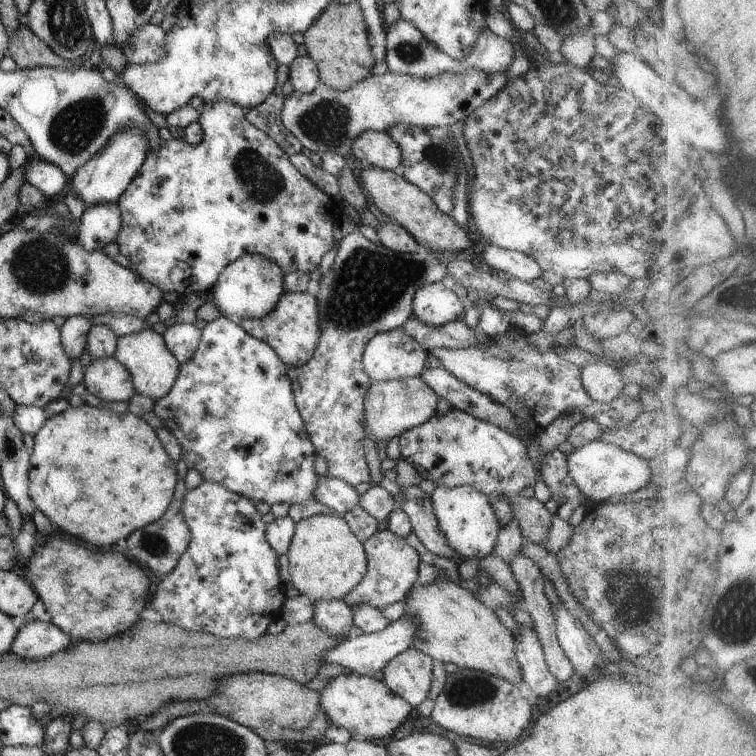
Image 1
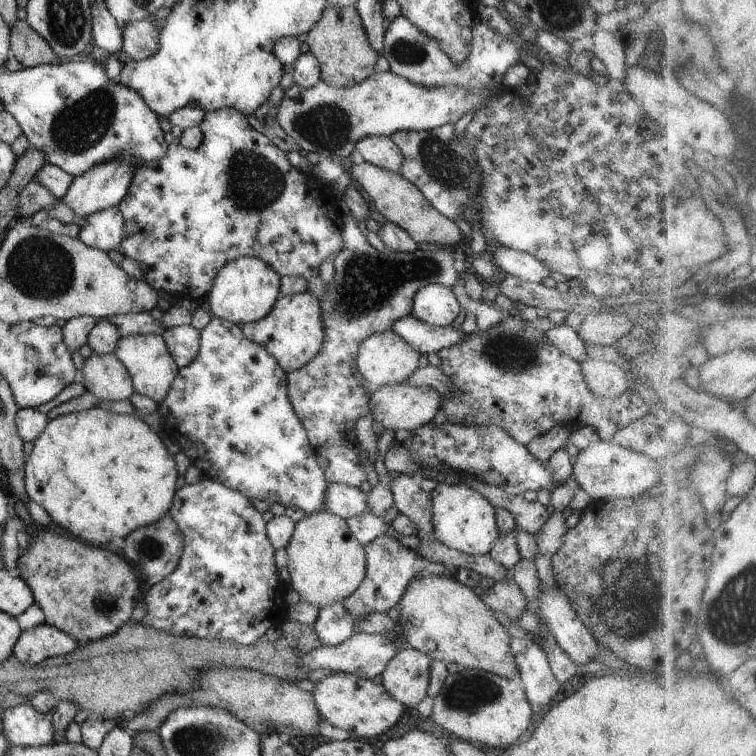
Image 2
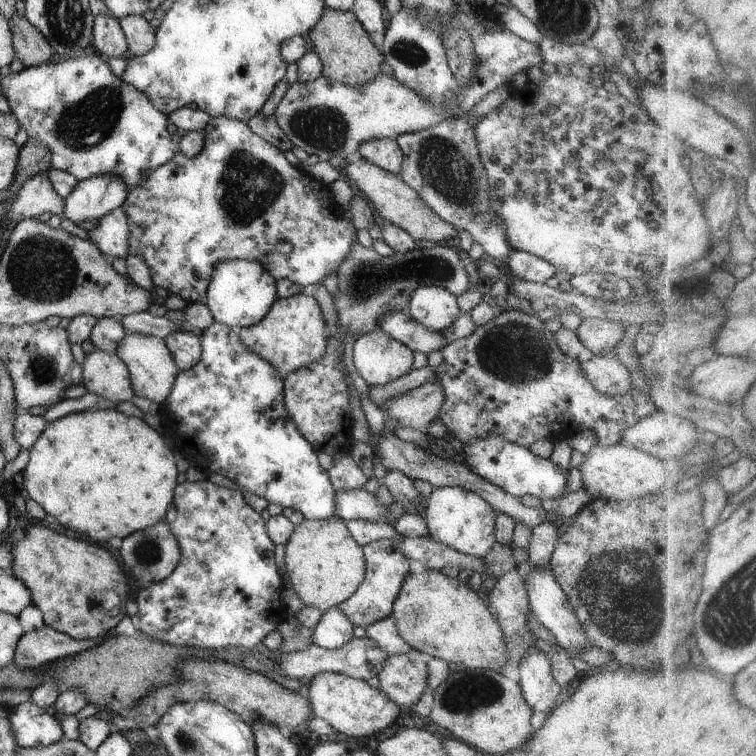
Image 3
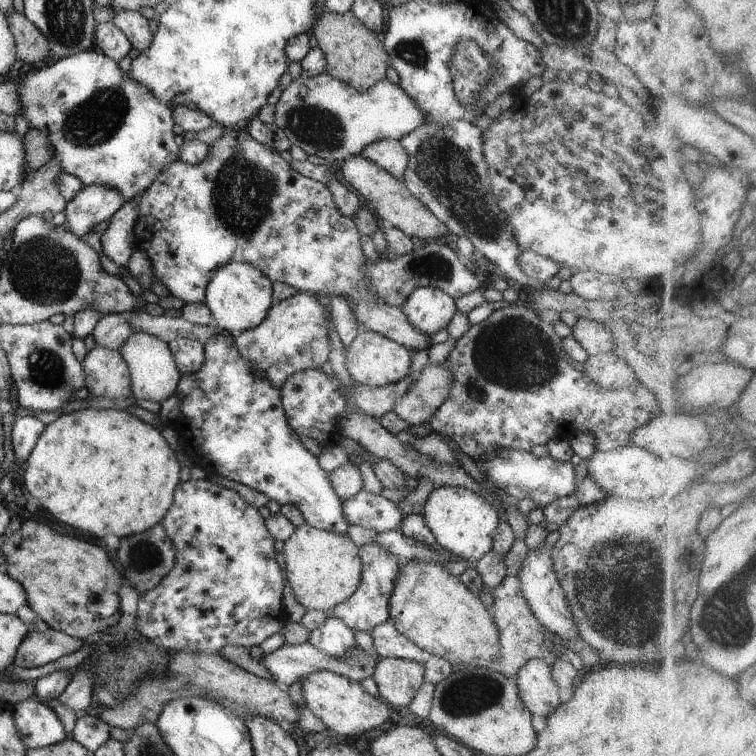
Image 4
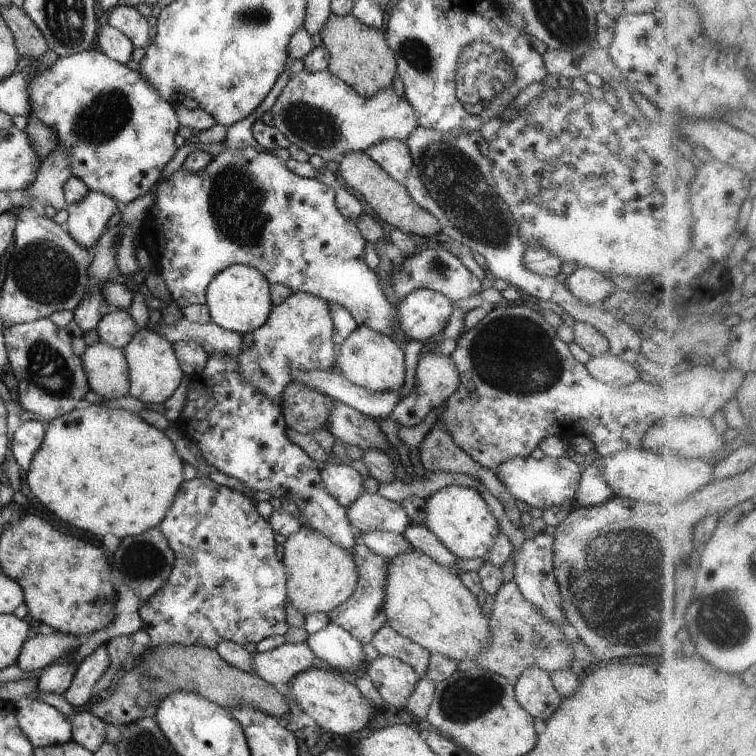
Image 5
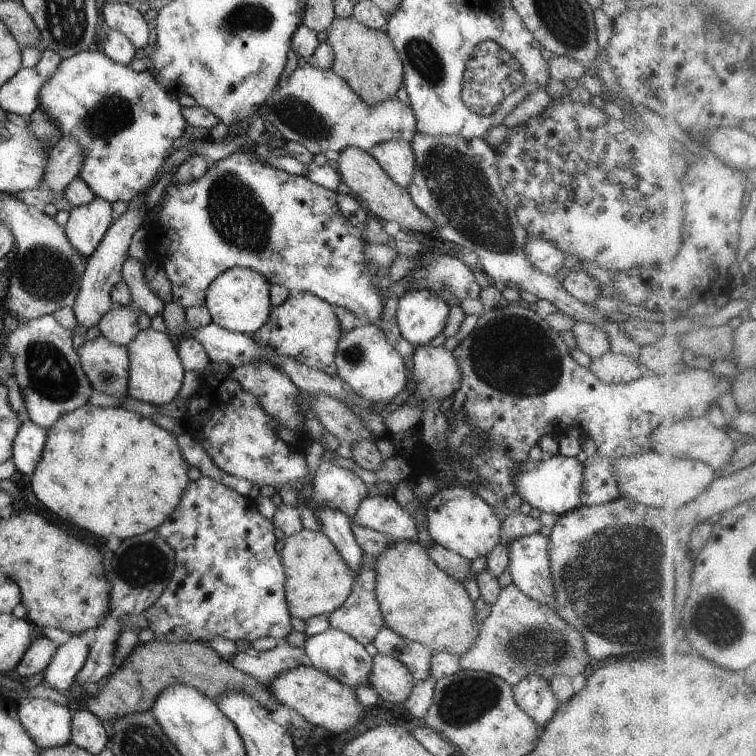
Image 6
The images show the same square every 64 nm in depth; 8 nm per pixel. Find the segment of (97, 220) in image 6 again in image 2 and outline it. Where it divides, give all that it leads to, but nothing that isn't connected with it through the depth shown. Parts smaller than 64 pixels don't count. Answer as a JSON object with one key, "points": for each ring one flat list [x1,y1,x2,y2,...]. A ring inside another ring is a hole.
{"points":[[128,156,110,160,110,162,104,162,104,164,98,164,98,166,94,164,94,168,90,168,82,176,74,177,74,182,70,184,70,188,63,196,62,202,69,206,70,210,79,217,90,216,98,210,106,210,110,206,117,206,128,192,132,177,136,172,136,170,132,170,133,168,134,164,130,162]]}

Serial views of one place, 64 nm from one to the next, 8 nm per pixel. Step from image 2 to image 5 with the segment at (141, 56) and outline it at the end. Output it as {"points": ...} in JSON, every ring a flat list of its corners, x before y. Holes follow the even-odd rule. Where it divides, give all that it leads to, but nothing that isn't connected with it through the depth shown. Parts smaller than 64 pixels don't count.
{"points":[[125,4,108,5,108,25,117,28,130,38,135,48,147,49,150,44,150,26,145,15,139,10]]}

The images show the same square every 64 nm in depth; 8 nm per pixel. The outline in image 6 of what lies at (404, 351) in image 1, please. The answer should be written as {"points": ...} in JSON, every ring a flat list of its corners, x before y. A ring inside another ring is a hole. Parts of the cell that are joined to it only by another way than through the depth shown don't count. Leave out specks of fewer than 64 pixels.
{"points":[[366,325,343,334,335,352,337,374,358,396,372,404,390,404,406,390,406,371,402,357,387,340,381,328]]}

